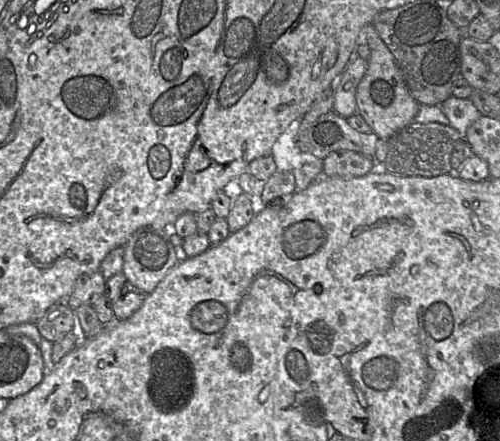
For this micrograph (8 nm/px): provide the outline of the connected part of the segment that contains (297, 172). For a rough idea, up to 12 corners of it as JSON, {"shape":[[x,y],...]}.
{"shape":[[300,120],[293,121],[271,149],[277,171],[291,172],[296,191],[311,179],[302,171],[297,146]]}

